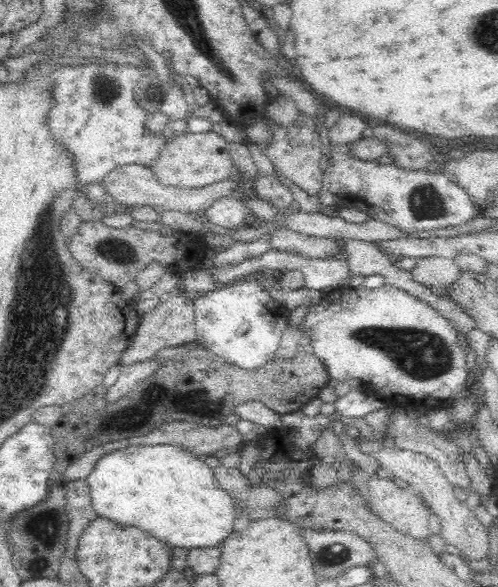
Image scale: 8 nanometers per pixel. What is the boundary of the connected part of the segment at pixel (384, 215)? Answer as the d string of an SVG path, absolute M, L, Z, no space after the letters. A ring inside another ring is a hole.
M350 144L331 148L333 163L323 173L324 186L318 193L322 206L356 208L368 219L389 222L410 233L458 226L482 214L470 201L468 193L444 176L442 162L438 160L430 163L426 170L409 172L392 164L379 166L376 161L366 162L350 157L348 148Z

